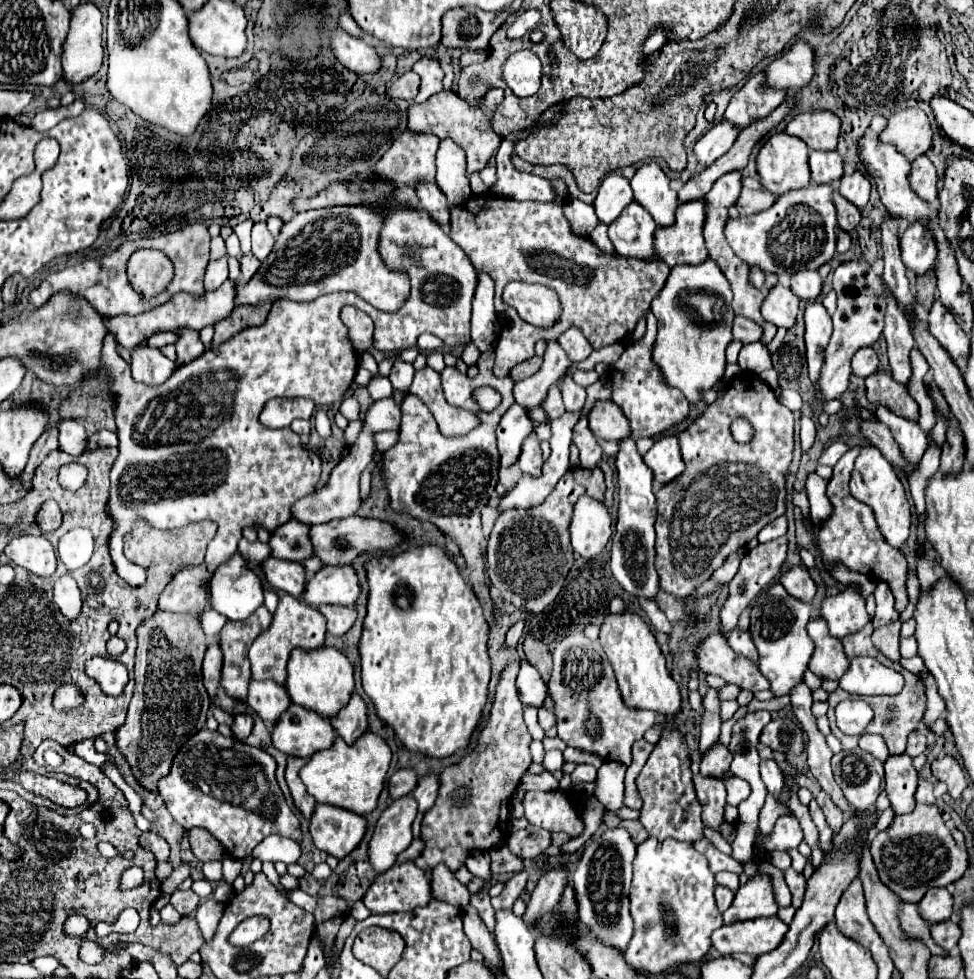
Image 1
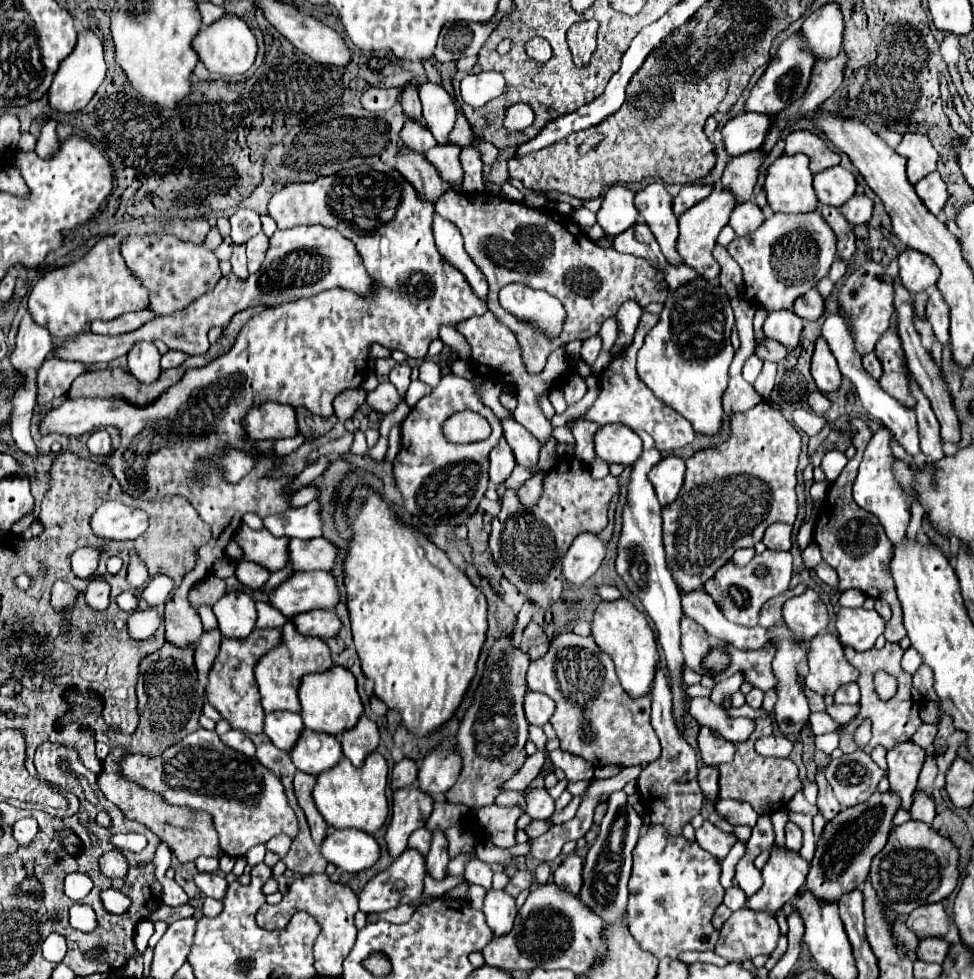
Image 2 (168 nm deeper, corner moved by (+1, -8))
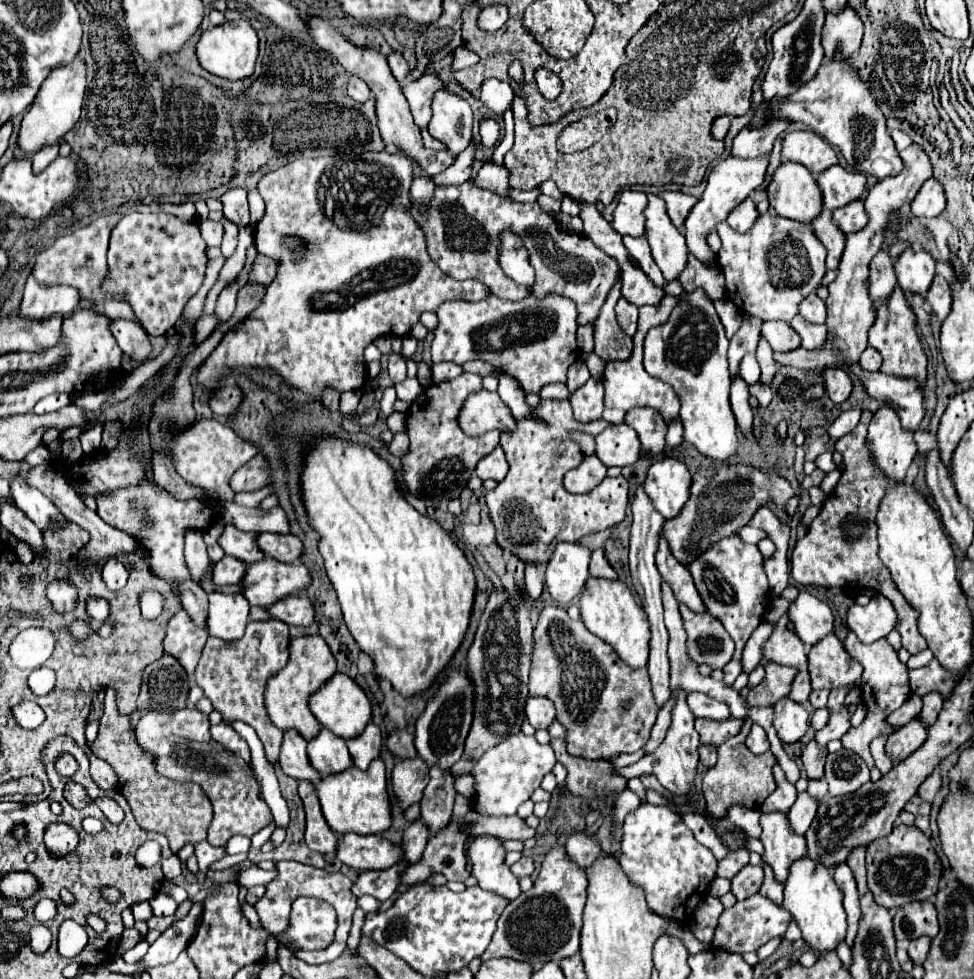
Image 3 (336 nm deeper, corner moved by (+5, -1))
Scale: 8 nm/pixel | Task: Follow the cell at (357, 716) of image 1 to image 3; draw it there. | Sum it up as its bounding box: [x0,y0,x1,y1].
[346,721,380,769]

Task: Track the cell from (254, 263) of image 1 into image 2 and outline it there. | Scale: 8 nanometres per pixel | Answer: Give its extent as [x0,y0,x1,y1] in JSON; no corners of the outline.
[230,246,248,278]

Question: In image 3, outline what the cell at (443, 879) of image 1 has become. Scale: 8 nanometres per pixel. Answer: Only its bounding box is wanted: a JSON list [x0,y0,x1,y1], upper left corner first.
[420,767,456,835]

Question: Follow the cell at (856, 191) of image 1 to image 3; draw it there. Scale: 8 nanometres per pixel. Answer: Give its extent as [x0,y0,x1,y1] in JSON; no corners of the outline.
[834,199,868,233]

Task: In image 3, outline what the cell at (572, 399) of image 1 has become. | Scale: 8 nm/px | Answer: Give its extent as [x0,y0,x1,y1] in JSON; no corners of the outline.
[566,361,590,393]

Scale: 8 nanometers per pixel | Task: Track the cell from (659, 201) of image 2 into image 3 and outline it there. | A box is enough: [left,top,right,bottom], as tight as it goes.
[646,193,686,281]

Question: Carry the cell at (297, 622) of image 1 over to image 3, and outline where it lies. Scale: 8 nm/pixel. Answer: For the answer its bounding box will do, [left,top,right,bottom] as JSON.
[266,635,336,739]

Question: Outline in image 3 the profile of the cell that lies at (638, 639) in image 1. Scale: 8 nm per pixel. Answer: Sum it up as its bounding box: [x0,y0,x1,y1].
[580,577,650,669]

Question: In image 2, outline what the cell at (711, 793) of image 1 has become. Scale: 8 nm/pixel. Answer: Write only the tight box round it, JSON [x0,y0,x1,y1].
[698,766,718,802]

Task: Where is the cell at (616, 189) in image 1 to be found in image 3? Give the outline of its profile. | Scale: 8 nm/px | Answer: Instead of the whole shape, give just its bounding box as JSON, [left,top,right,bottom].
[612,189,646,235]

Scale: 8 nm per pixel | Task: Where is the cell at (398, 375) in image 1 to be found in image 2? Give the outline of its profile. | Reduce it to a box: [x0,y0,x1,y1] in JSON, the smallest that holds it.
[390,362,410,396]

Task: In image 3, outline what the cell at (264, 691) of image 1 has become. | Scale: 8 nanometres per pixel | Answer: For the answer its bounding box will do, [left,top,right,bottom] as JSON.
[278,729,320,783]

